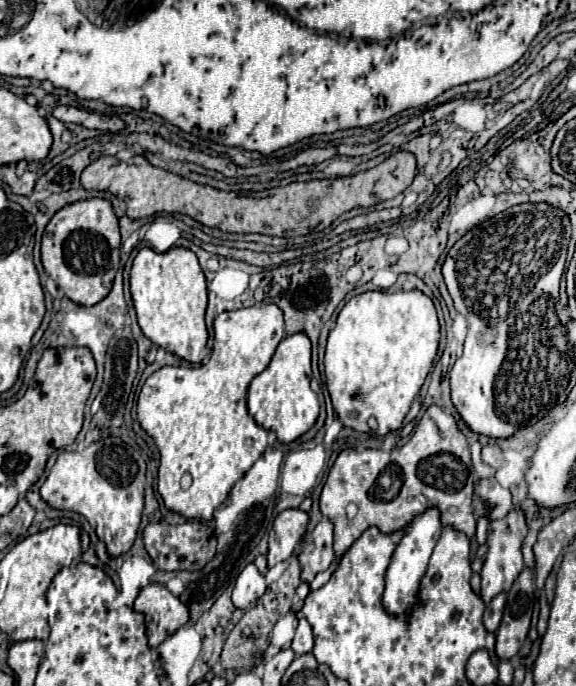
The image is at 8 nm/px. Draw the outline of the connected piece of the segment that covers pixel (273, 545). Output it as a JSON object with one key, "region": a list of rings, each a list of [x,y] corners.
{"region":[[[295,508],[295,510],[283,510],[269,532],[269,552],[267,552],[267,566],[273,568],[279,562],[285,562],[297,548],[301,536],[307,530],[309,516]]]}

